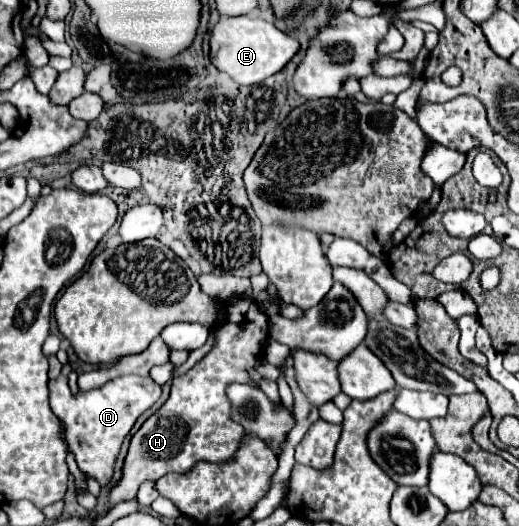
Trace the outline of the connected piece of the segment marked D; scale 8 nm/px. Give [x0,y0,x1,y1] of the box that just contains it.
[49,376,161,486]

